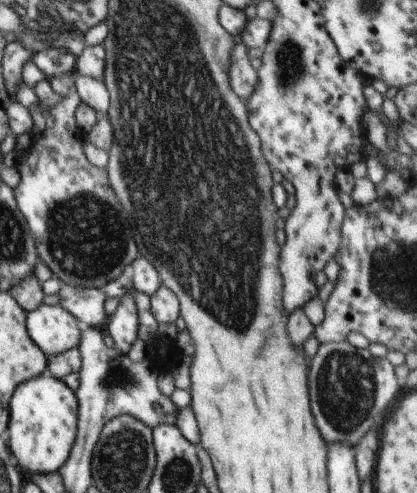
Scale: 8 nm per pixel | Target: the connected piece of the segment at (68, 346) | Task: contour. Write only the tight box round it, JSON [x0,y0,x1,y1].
[26,304,83,357]

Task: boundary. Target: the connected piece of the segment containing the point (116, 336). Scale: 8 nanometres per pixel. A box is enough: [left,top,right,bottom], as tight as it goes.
[107,290,139,355]

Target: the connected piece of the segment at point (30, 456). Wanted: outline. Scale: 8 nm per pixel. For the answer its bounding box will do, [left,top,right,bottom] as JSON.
[5,369,79,476]

